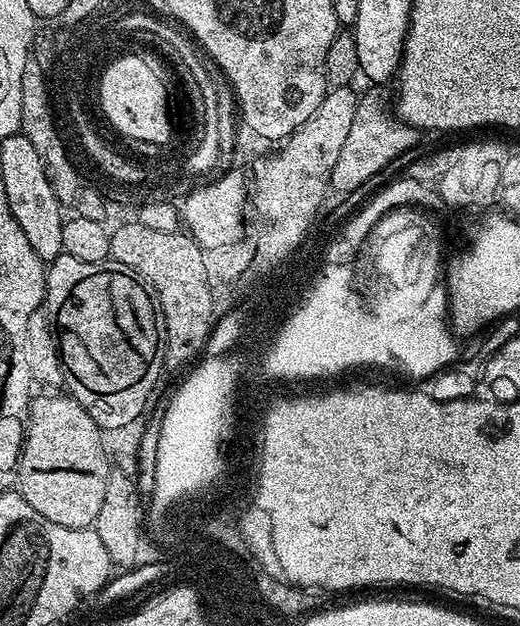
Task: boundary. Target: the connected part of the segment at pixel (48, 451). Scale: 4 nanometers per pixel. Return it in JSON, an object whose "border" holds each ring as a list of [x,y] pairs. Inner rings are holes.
{"border":[[[69,395],[35,396],[31,400],[22,456],[18,459],[16,489],[44,519],[73,529],[93,526],[104,504],[104,487],[108,487],[112,472],[111,460],[101,446],[101,433],[90,412]]]}

